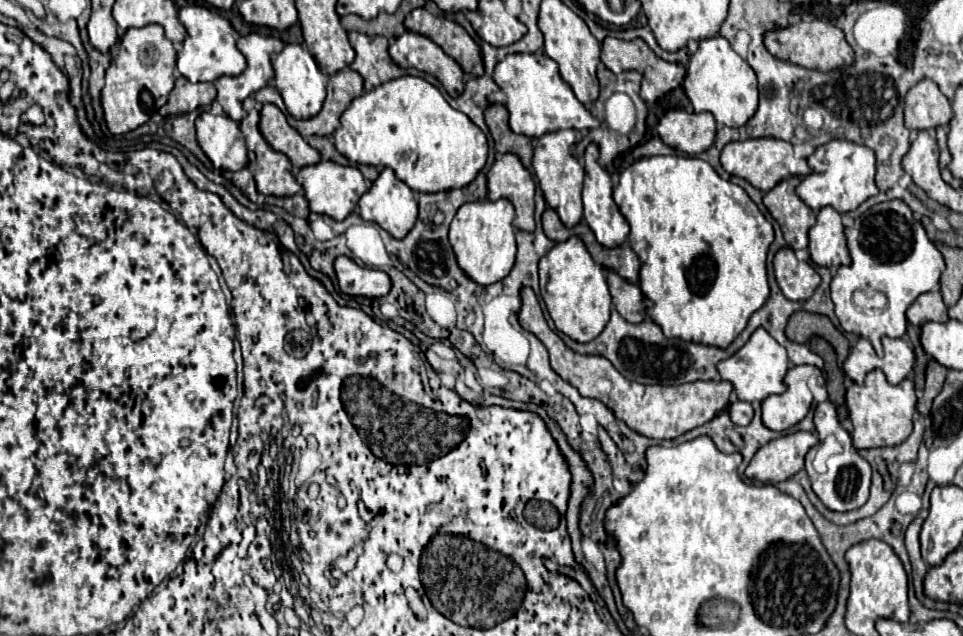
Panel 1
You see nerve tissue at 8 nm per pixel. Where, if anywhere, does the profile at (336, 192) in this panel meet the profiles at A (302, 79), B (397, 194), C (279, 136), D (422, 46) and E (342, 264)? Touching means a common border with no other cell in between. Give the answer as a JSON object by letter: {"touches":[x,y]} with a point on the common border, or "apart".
{"A":"apart","B":{"touches":[362,195]},"C":{"touches":[308,165]},"D":"apart","E":"apart"}

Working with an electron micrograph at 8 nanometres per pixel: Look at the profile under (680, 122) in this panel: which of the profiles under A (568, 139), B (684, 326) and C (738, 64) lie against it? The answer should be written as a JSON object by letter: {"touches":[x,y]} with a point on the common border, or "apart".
{"A":"apart","B":{"touches":[688,155]},"C":{"touches":[709,113]}}

